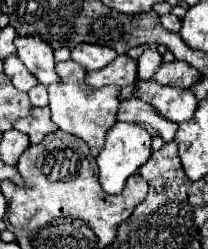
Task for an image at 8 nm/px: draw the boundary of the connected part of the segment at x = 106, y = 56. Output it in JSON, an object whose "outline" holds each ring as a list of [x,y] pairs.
{"outline":[[[78,44],[72,48],[72,60],[82,64],[88,72],[102,70],[116,58],[116,50],[106,48],[106,46],[94,46],[94,44]]]}

